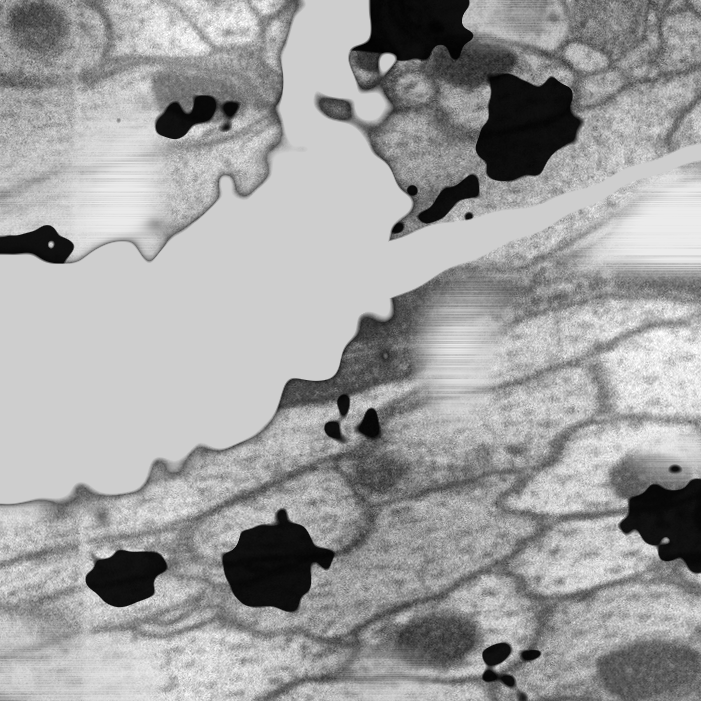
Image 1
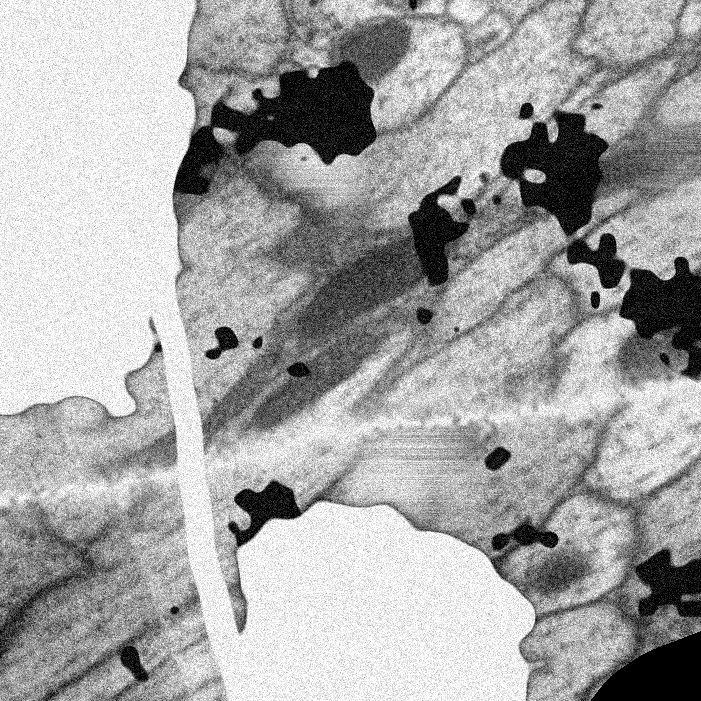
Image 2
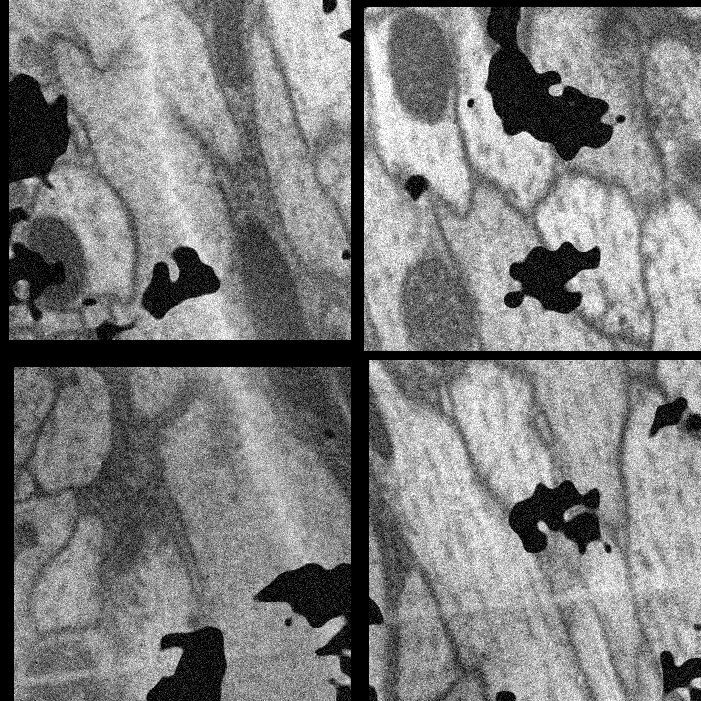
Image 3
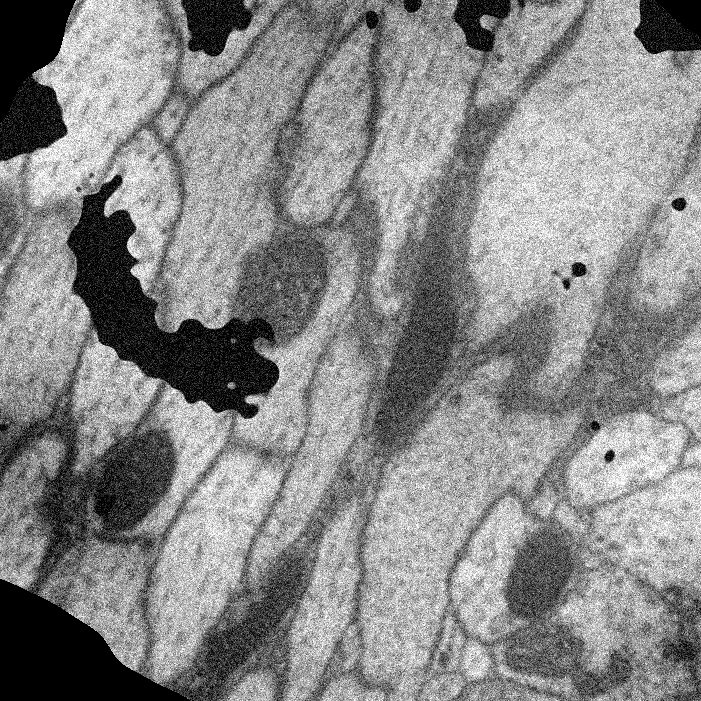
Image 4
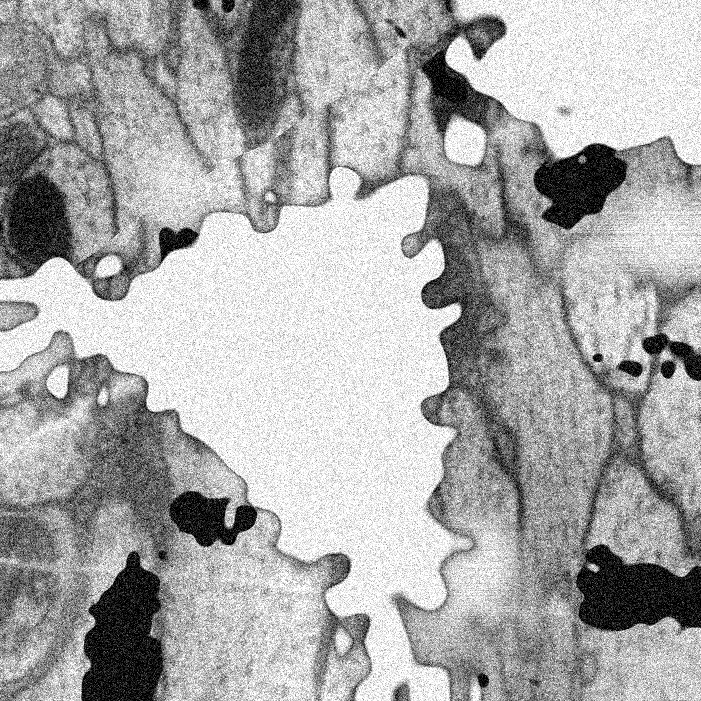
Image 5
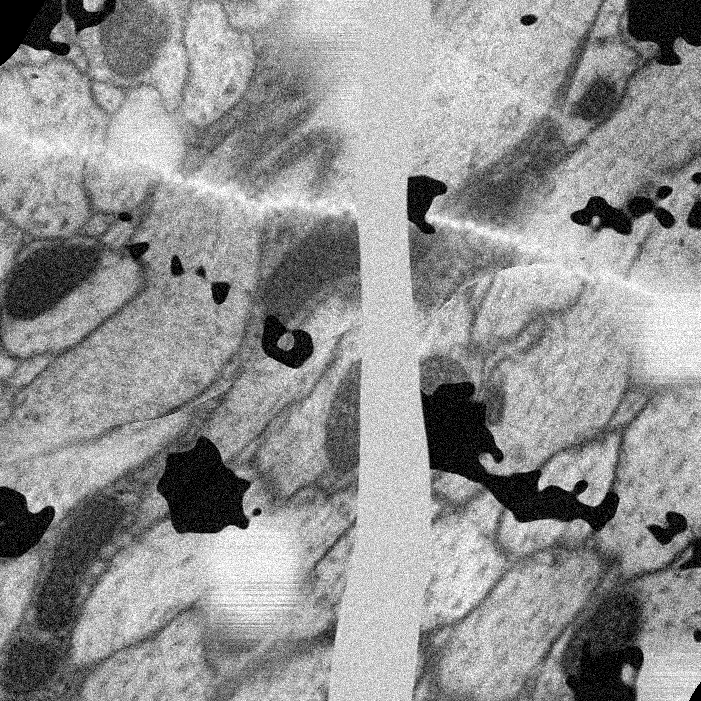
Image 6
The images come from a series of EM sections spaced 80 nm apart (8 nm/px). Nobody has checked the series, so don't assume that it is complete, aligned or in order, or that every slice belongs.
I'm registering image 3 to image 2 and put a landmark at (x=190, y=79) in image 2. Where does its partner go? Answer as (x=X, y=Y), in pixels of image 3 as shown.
(x=37, y=465)

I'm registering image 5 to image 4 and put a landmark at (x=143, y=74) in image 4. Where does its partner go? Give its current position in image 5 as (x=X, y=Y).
(x=670, y=430)

